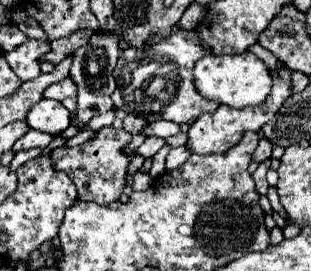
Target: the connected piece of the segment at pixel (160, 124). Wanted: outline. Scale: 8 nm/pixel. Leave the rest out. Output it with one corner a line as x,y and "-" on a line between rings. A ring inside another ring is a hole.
157,120
149,123
145,129
146,136
158,136
160,138
168,138
180,132
180,126
166,120

